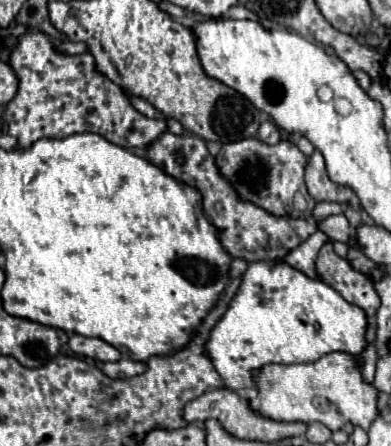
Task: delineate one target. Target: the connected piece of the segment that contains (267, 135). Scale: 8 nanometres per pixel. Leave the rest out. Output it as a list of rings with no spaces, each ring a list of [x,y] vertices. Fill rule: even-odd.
[[[264,121],[256,133],[256,139],[266,143],[266,145],[274,145],[280,141],[280,133],[278,133],[278,127],[272,123],[272,121]]]

